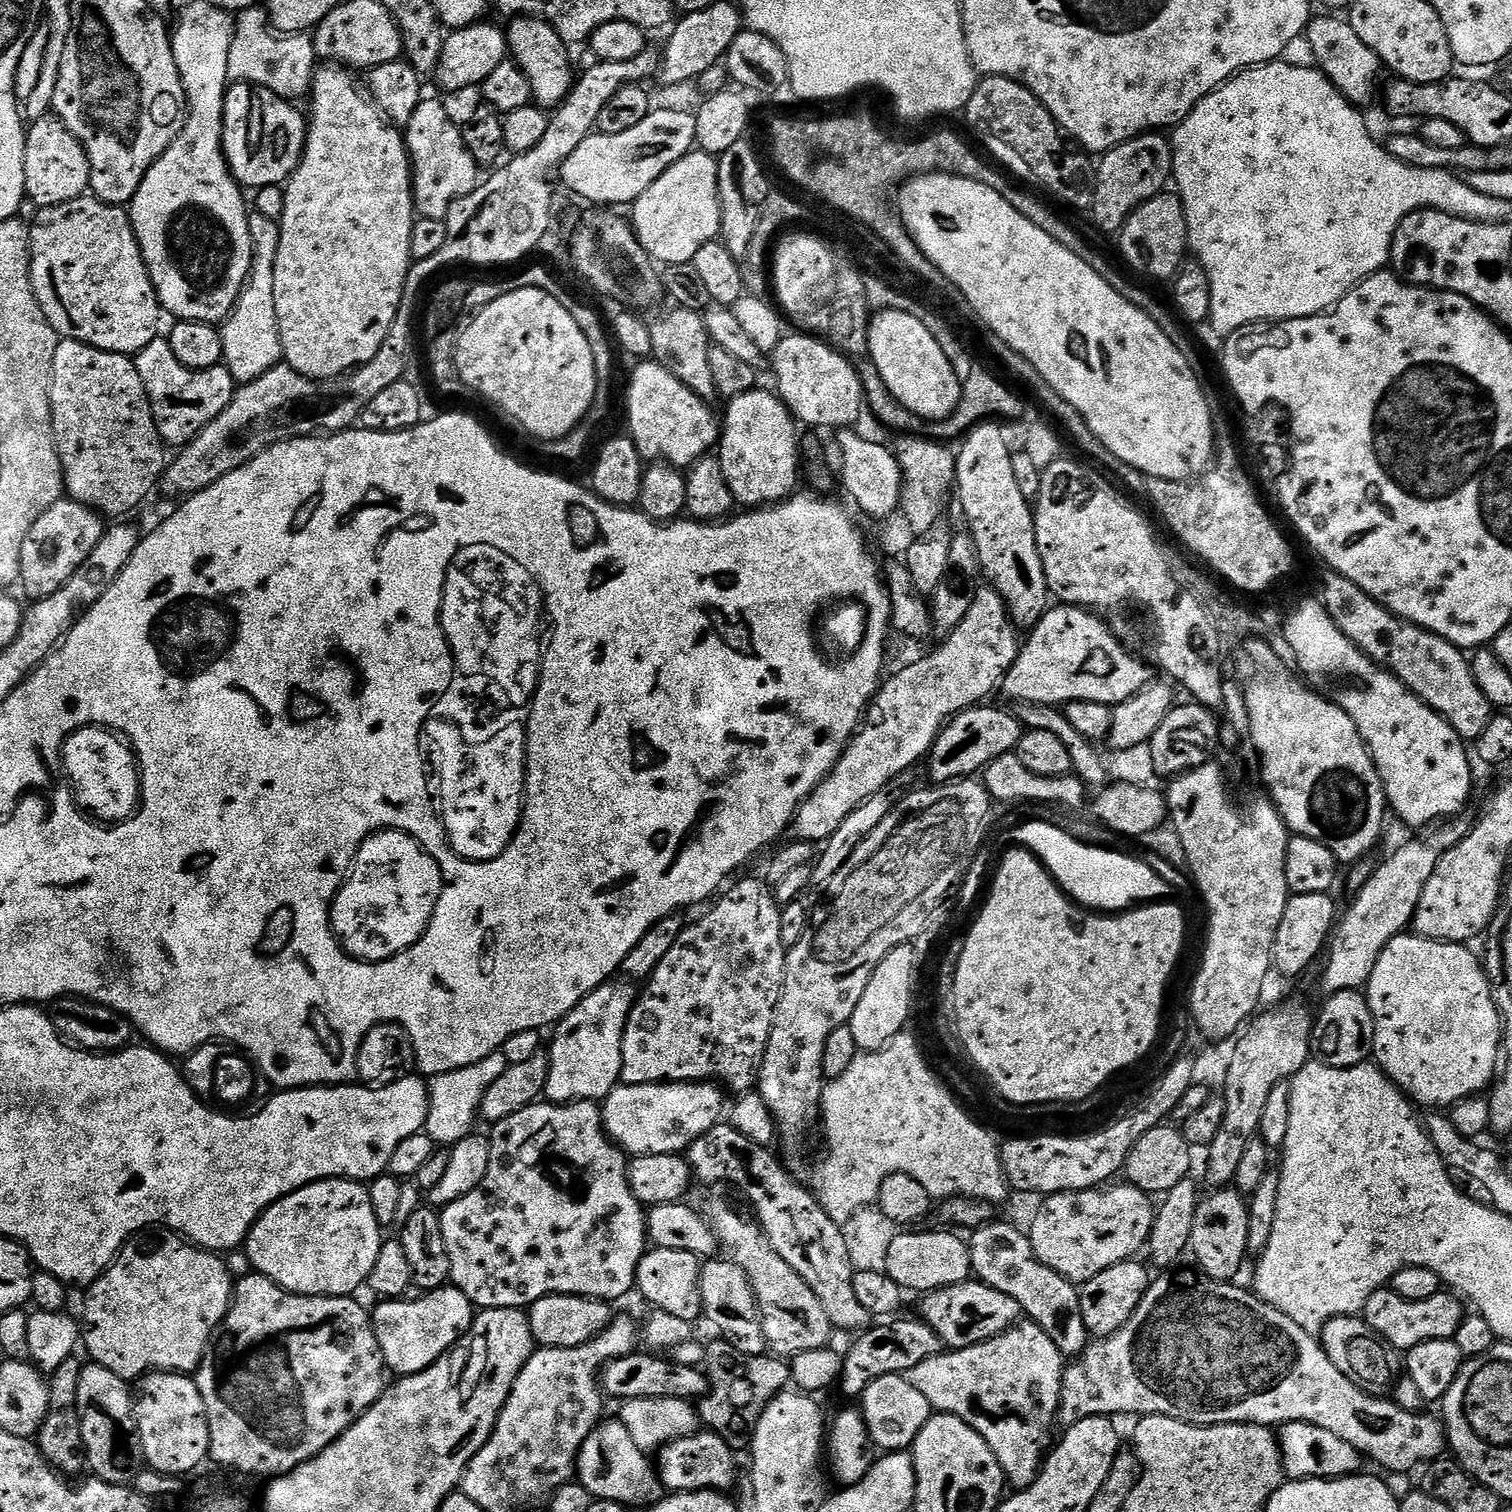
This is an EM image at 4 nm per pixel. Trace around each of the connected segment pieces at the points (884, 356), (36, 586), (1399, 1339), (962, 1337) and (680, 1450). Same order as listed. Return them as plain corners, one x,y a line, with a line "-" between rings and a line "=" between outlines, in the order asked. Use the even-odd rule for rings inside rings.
893,308
879,309
868,322
867,355
871,364
878,370
882,382
889,388
890,394
922,420
947,420
962,404
962,381
955,376
954,366
934,340
934,335
930,334
930,330
926,330
926,326
922,326
922,322
914,314
906,314
=
61,498
57,504
50,506
50,510
46,510
46,514
42,514
42,518
38,518
38,522
34,522
34,526
30,526
30,534
26,534
26,542
22,542
22,562
20,563
18,584
19,587
24,587
25,594
30,598
29,601
35,602
54,594
54,590
62,590
62,586
66,586
70,582
70,578
78,570
78,566
82,566
82,562
86,562
86,558
90,558
90,550
94,550
94,546
98,546
105,527
105,521
98,513
74,499
=
1387,1287
1379,1288
1370,1298
1370,1302
1366,1302
1362,1319
1384,1339
1388,1347
1397,1350
1407,1350
1431,1340
1450,1340
1464,1323
1466,1308
1455,1295
1452,1297
1447,1294
1452,1295
1441,1290
1434,1298
1422,1298
1422,1302
1410,1302
=
975,1278
963,1280
949,1288
934,1290
921,1300
924,1301
920,1304
919,1319
930,1325
950,1350
978,1346
1005,1332
1022,1316
1019,1303
1014,1298
1010,1298
1002,1290
994,1290
989,1284
980,1283
=
699,1430
690,1437
670,1441
659,1449
658,1456
660,1456
660,1464
658,1460
660,1482
669,1493
697,1492
707,1488
711,1488
714,1492
727,1493
737,1487
737,1453
718,1433
711,1430

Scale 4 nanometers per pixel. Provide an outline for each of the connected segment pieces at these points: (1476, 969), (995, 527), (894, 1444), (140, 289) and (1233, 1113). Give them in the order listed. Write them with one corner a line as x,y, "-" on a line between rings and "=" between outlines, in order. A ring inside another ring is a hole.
1398,935
1382,950
1366,985
1374,1018
1375,1063
1417,1105
1432,1108
1428,1110
1448,1110
1460,1100
1481,1095
1483,1088
1487,1089
1495,1081
1501,1063
1500,1012
1494,1006
1492,987
1481,957
1468,948
1471,947
1446,944
1426,936
=
978,423
963,437
956,457
954,492
957,497
960,495
968,519
966,528
976,543
983,579
1003,598
1017,629
1030,630
1048,611
1050,593
1038,554
1034,508
1022,498
1022,490
1018,490
1012,465
1013,449
1008,448
1008,440
996,424
999,423
=
904,1374
883,1376
870,1382
863,1396
859,1397
858,1407
864,1414
864,1421
870,1430
873,1445
877,1449
888,1452
911,1449
928,1419
934,1415
930,1402
926,1402
926,1398
916,1387
910,1386
907,1375
=
91,194
80,196
77,200
62,202
58,206
41,208
35,213
36,221
30,224
30,278
32,279
32,289
38,298
38,306
42,306
42,314
50,322
50,326
55,330
56,335
66,340
77,340
83,344
94,346
98,350
107,352
117,352
123,356
135,357
136,353
141,352
150,341
157,339
160,328
160,316
162,309
160,300
156,297
156,287
148,273
148,267
144,261
144,255
140,249
140,244
136,241
136,232
132,229
131,215
119,204
107,204
97,200
=
1296,998
1280,1003
1271,1010
1261,1011
1251,1023
1247,1035
1238,1042
1234,1062
1222,1085
1222,1095
1226,1102
1226,1118
1222,1122
1222,1130
1218,1130
1218,1138
1214,1138
1214,1142
1206,1145
1207,1187
1212,1190
1229,1187
1235,1181
1246,1146
1257,1139
1262,1113
1274,1086
1291,1081
1298,1070
1310,1063
1312,1056
1314,1012
1306,1005
1299,1004

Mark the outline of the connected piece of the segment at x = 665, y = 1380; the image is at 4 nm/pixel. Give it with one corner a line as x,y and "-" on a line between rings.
637,1350
629,1356
612,1360
605,1366
602,1373
602,1388
609,1397
617,1396
617,1401
632,1399
684,1399
691,1402
699,1401
707,1396
709,1390
708,1373
703,1367
682,1365
672,1358
663,1360
663,1355
649,1354

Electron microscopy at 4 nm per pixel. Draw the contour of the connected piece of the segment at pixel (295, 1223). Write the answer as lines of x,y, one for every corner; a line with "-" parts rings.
333,1178
331,1180
319,1180
313,1184
302,1186
294,1190
288,1196
283,1196
278,1202
274,1202
256,1219
256,1224
248,1231
246,1249
248,1248
248,1260
253,1264
255,1271
261,1276
270,1278
278,1287
285,1288
287,1292
296,1292
299,1296
352,1296
359,1288
363,1289
368,1282
370,1270
374,1270
374,1262
378,1262
380,1245
382,1243
382,1229
378,1218
374,1218
374,1206
370,1206
370,1194
363,1183

